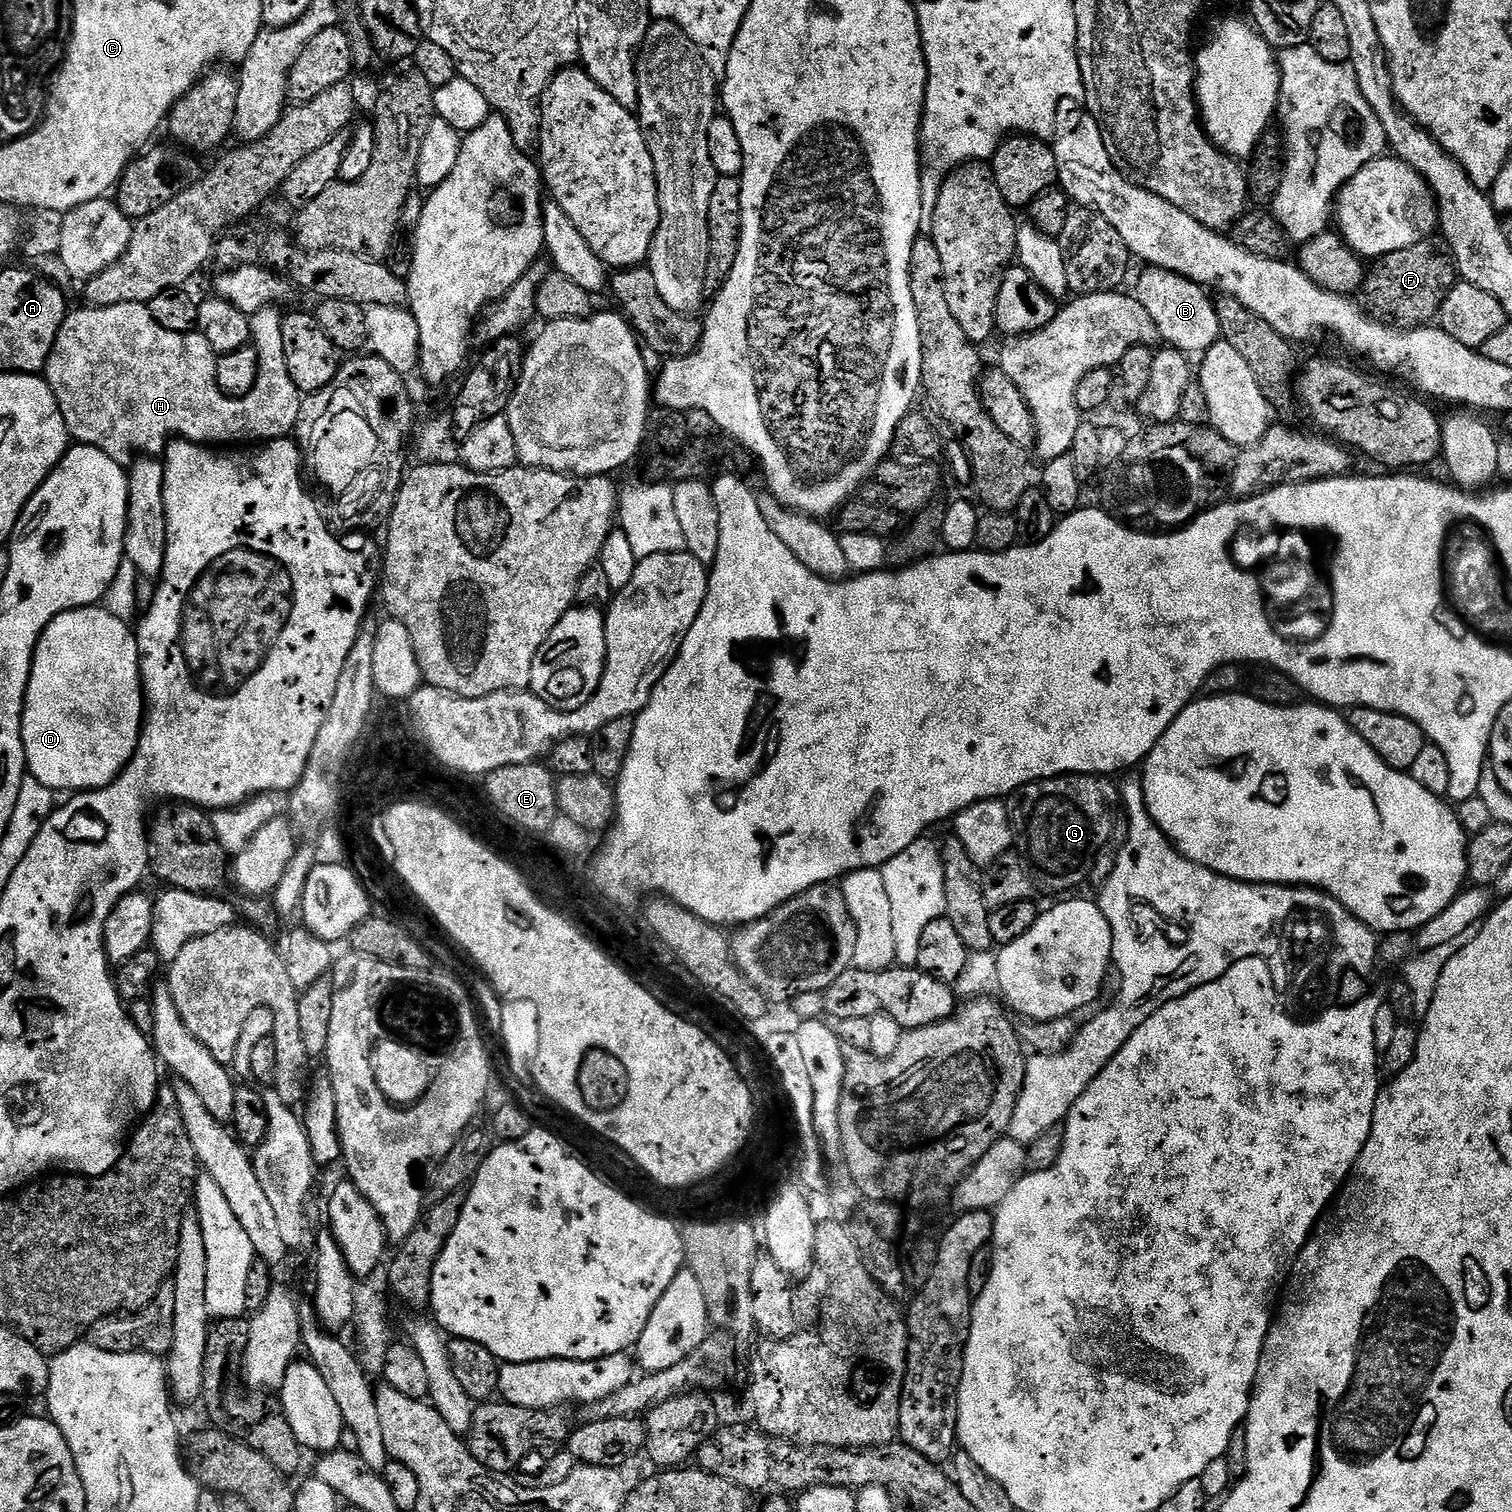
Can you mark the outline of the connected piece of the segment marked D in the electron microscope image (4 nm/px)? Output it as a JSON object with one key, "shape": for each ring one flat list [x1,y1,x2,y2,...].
{"shape":[[103,606,75,608,58,614,58,618,54,618,54,622,46,625,40,636,40,641,36,644,36,653,32,655,32,673,24,695,22,742,24,743,24,762,27,771,38,782,42,782,42,786,53,789,57,793,79,794,90,792,93,788,105,788,106,785,116,781,120,772,132,761,132,755,135,754,140,741,140,729,144,727,145,711,144,683,140,680,140,651,138,650,136,633,130,627,129,621,114,618,114,614,110,614]]}

